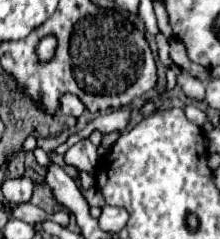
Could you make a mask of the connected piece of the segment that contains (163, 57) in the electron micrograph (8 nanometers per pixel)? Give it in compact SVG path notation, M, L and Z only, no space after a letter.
M157 34L155 36L157 40L157 46L159 46L159 60L163 62L163 66L171 66L171 58L169 58L169 44L167 44L167 38L163 34Z

